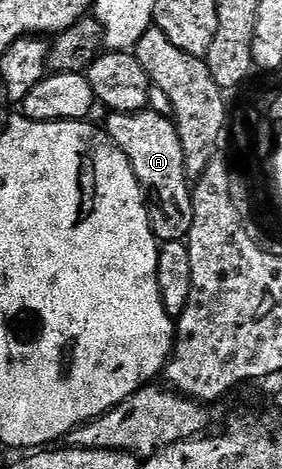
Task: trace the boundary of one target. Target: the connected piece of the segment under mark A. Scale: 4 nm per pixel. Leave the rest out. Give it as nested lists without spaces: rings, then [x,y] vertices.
[[[149,110],[140,112],[110,112],[107,115],[104,131],[110,137],[117,148],[128,158],[132,170],[138,179],[138,185],[150,207],[150,225],[154,228],[154,235],[159,241],[186,240],[192,230],[192,180],[186,175],[186,163],[184,162],[184,146],[180,146],[180,134],[173,119],[161,116]]]

